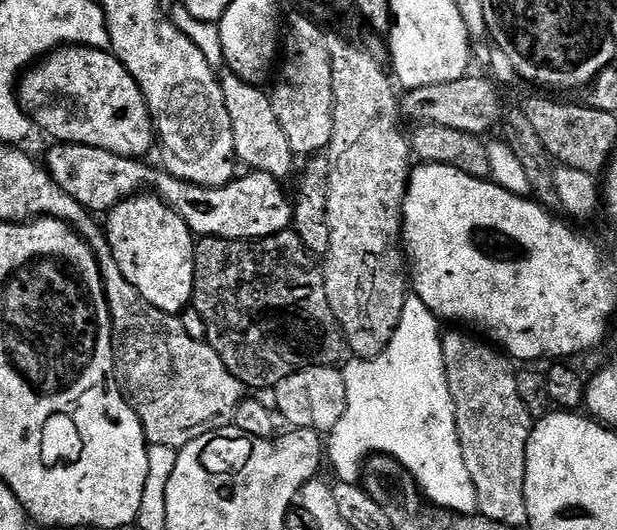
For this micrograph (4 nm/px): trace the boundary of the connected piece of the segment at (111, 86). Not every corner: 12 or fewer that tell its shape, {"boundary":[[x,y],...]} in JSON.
{"boundary":[[64,46],[20,76],[57,143],[155,147],[141,87],[112,50]]}

